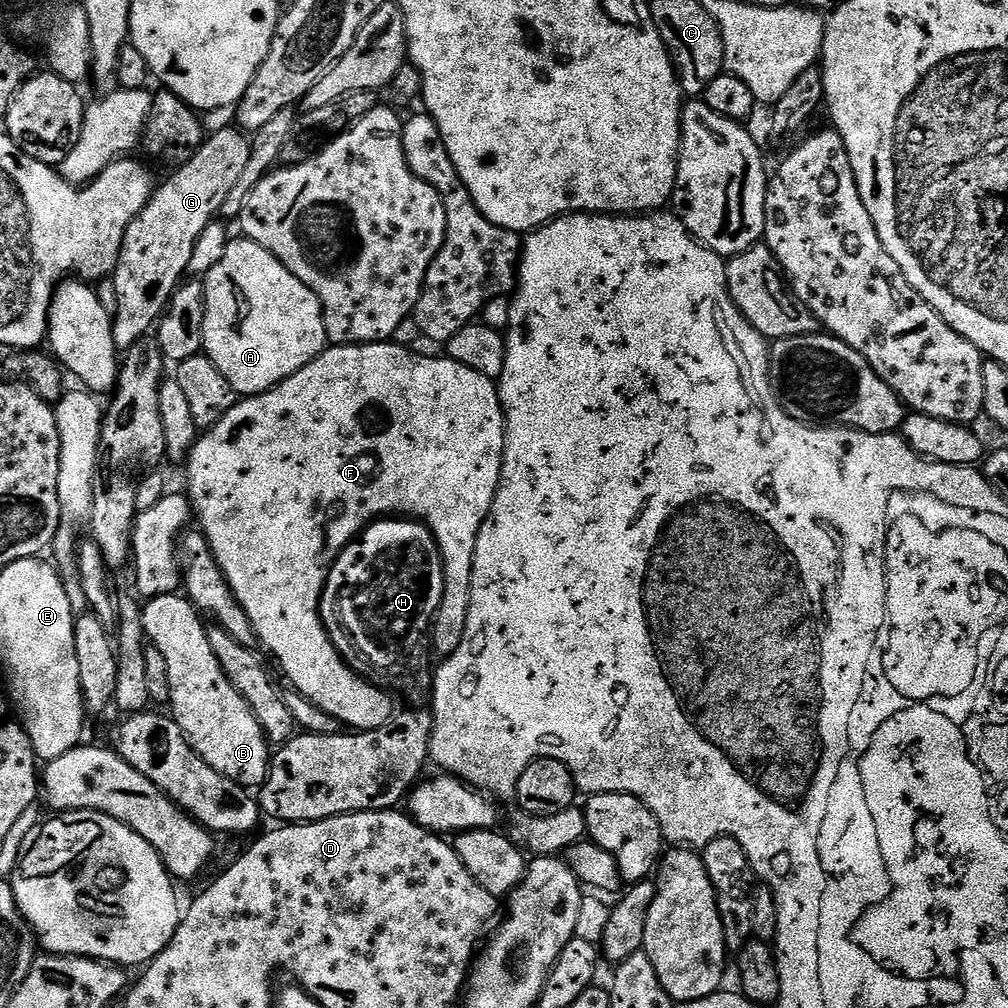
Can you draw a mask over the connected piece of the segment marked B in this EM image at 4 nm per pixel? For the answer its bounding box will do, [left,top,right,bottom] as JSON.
[143,594,270,790]

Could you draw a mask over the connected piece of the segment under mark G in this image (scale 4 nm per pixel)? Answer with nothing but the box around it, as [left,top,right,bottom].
[110,127,251,345]

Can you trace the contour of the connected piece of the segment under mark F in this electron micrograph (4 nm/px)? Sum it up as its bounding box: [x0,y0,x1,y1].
[188,342,504,732]

